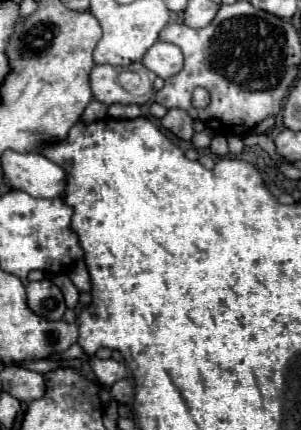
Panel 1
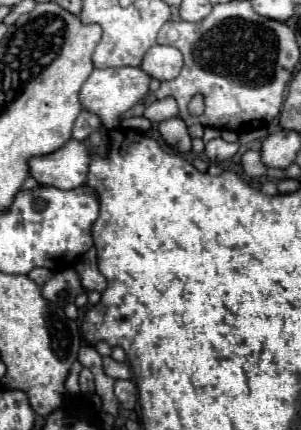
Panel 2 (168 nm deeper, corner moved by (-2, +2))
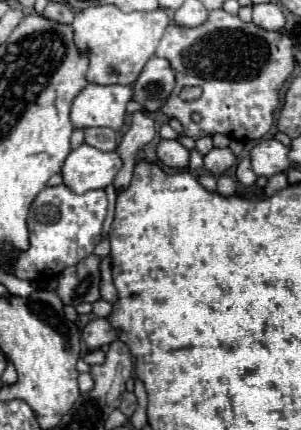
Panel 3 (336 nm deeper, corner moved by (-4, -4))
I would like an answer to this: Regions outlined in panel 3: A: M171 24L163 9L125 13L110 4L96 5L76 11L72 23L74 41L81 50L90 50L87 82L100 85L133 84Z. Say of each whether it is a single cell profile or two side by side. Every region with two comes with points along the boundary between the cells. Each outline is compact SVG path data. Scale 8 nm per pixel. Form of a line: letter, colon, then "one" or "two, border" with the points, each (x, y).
A: one

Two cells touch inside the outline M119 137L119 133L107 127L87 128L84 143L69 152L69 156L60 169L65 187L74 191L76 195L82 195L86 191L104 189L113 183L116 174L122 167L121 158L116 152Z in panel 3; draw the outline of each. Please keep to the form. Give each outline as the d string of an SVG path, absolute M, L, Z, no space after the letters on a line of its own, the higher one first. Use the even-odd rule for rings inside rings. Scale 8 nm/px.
M90 127L85 130L84 143L99 149L99 151L116 151L119 142L119 133L107 127Z
M83 143L72 149L60 169L65 187L82 195L86 191L104 189L122 167L116 151L104 152Z

